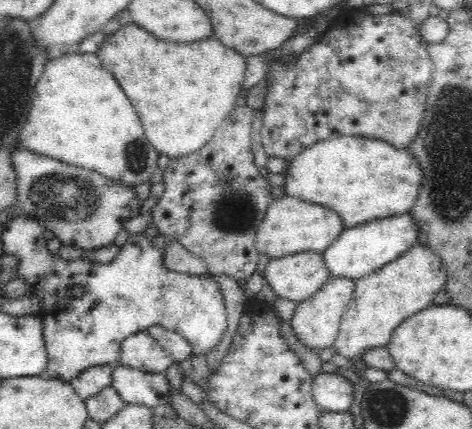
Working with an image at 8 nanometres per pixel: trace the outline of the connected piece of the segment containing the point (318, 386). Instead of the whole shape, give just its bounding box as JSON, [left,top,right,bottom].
[312,372,353,412]

